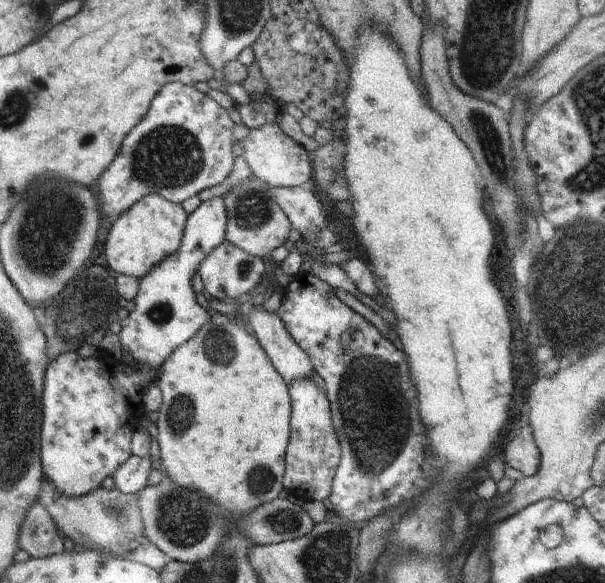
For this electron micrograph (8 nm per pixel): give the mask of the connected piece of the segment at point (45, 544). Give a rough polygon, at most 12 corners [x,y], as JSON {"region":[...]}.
{"region":[[41,501],[23,525],[31,558],[63,555],[63,536]]}

